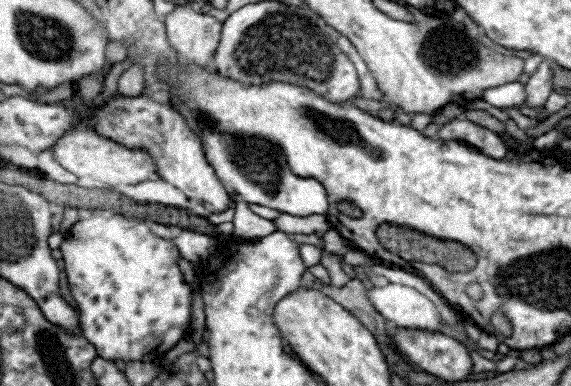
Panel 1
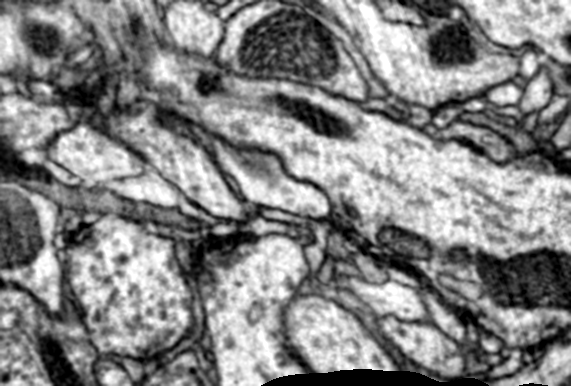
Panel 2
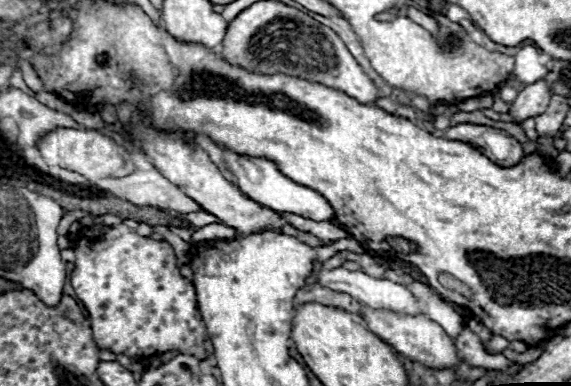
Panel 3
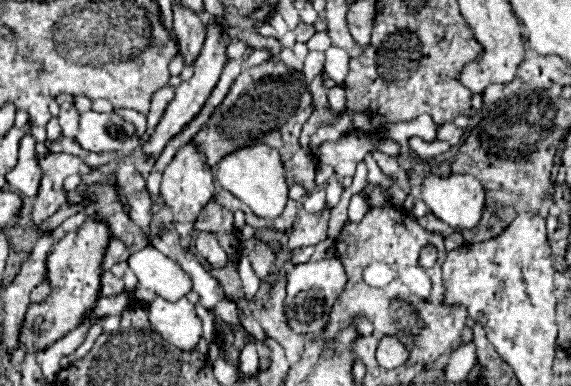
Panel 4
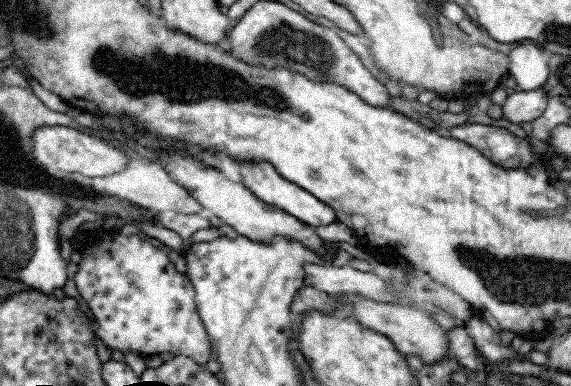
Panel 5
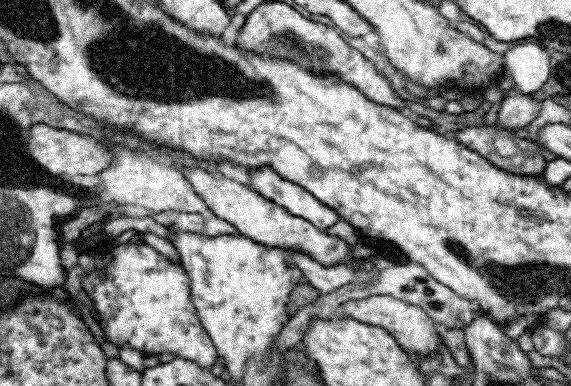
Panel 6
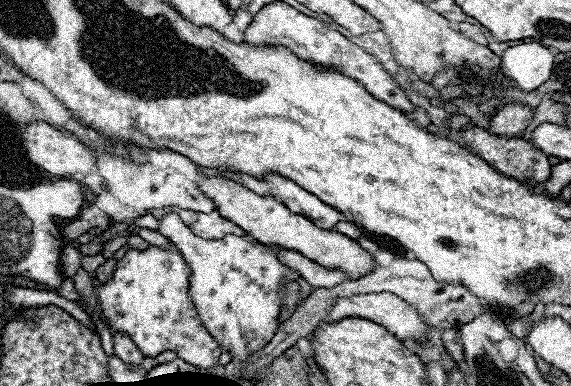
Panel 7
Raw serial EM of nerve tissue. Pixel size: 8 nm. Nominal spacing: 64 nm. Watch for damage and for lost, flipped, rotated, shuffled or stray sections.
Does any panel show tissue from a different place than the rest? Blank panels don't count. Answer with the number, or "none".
4

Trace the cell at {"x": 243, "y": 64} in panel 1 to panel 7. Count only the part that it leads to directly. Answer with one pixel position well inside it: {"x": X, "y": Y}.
{"x": 277, "y": 25}

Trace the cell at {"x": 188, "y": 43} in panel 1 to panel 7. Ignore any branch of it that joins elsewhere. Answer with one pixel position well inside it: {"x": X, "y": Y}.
{"x": 202, "y": 3}

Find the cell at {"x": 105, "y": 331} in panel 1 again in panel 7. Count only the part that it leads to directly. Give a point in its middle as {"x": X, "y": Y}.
{"x": 148, "y": 299}

